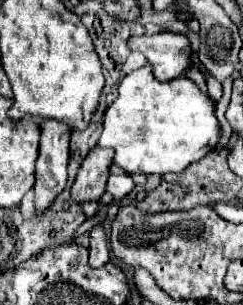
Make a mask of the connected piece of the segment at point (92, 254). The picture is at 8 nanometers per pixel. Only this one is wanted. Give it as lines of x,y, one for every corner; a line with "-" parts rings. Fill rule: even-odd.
95,226
91,230
91,244
89,244
89,262
91,266
101,266
107,264
109,260
109,248
107,248
107,240
105,240
105,232
101,226

